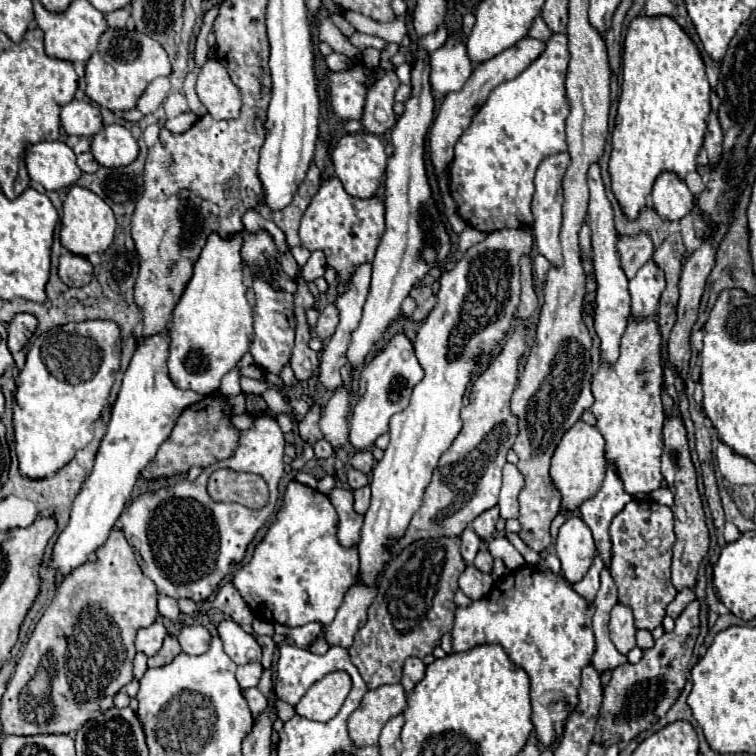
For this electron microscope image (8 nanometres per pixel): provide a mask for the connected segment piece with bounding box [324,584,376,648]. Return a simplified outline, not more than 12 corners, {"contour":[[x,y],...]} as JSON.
{"contour":[[350,588],[324,632],[328,646],[352,646],[376,596]]}

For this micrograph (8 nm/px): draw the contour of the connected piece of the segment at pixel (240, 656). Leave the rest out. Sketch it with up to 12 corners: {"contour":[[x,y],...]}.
{"contour":[[224,620],[218,634],[236,664],[260,662],[258,642],[234,620]]}

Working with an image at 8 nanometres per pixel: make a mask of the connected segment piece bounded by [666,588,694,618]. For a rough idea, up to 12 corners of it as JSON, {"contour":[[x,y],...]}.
{"contour":[[690,588],[670,602],[668,616],[678,618],[692,600]]}

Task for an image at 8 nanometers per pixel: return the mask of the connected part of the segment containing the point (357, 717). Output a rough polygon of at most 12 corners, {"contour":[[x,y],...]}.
{"contour":[[400,684],[368,690],[348,718],[356,746],[374,746],[406,708]]}

